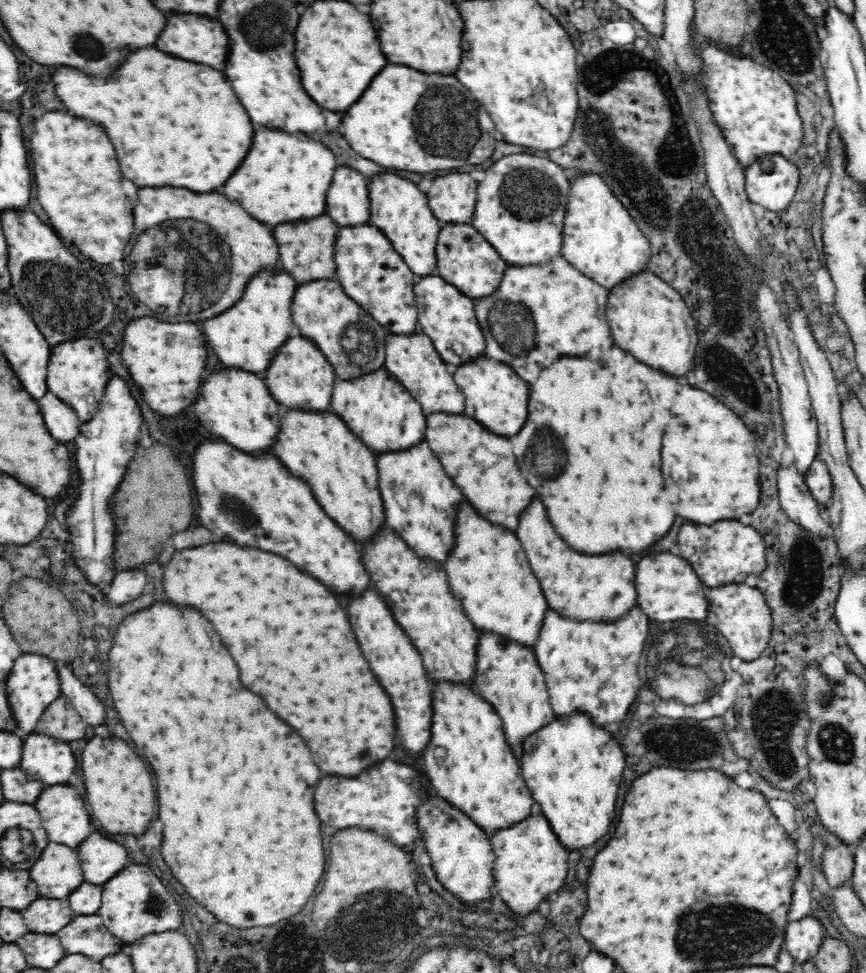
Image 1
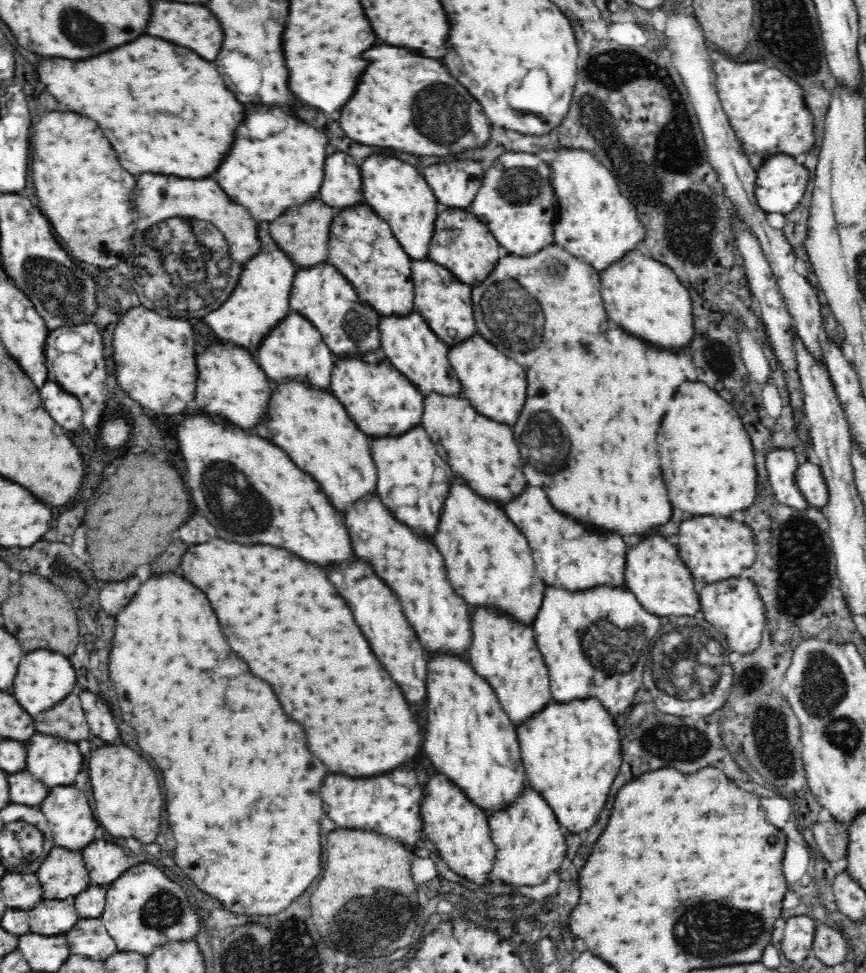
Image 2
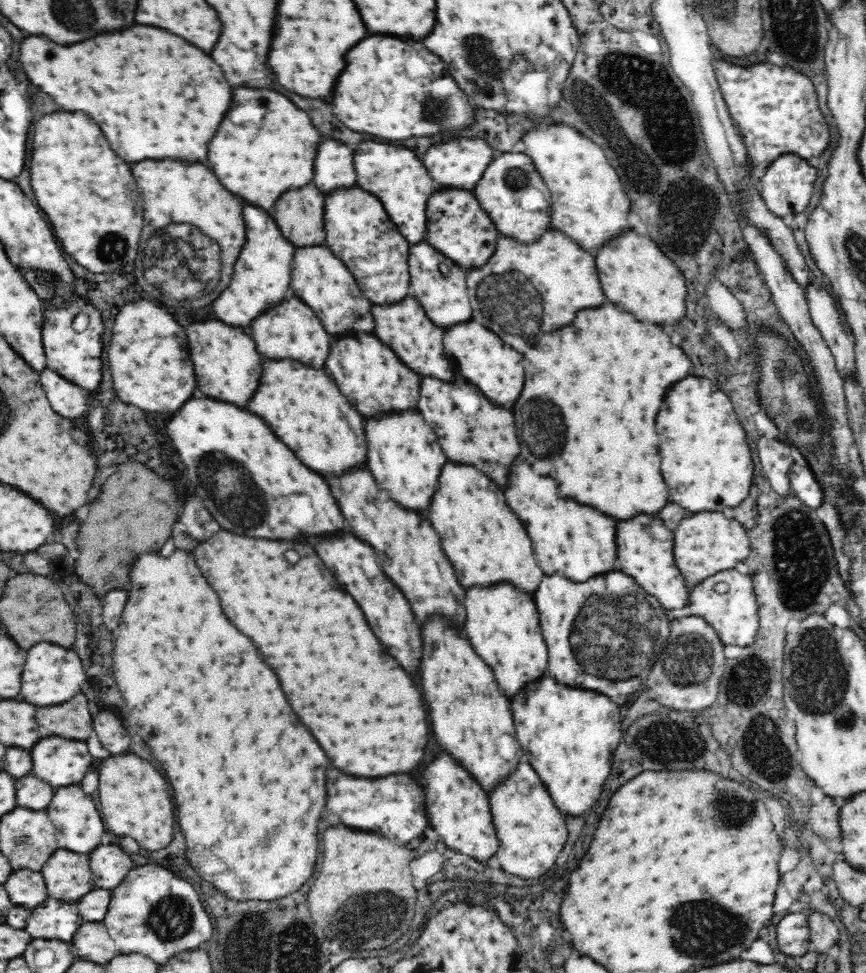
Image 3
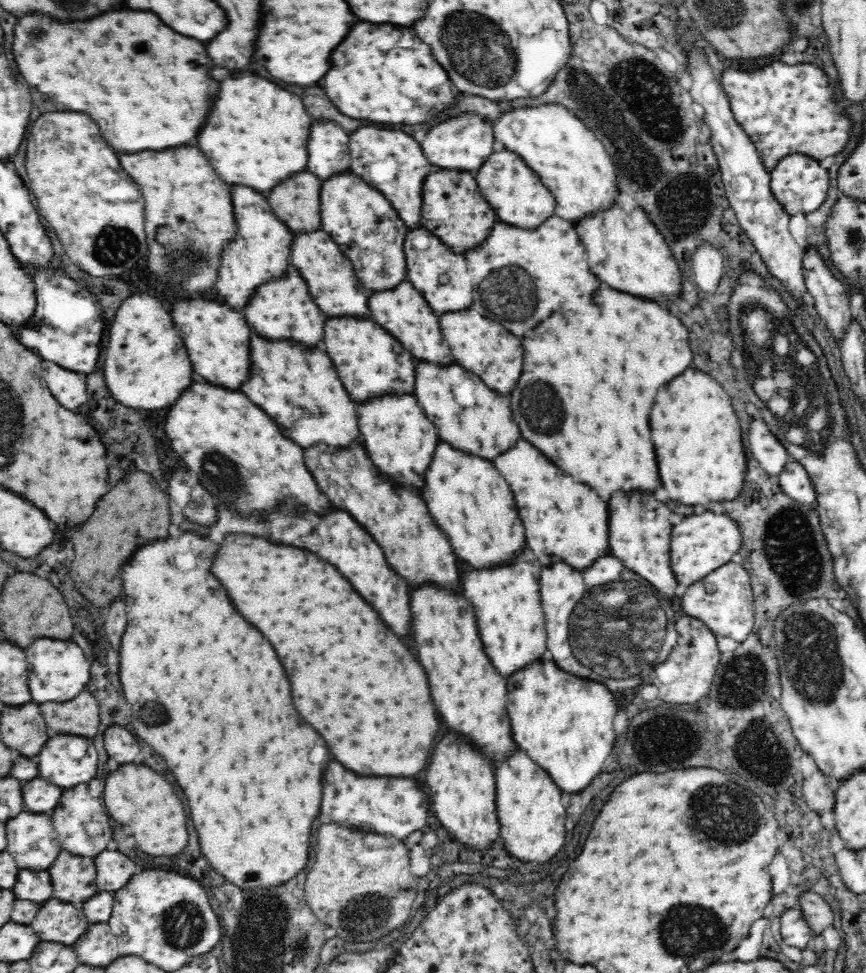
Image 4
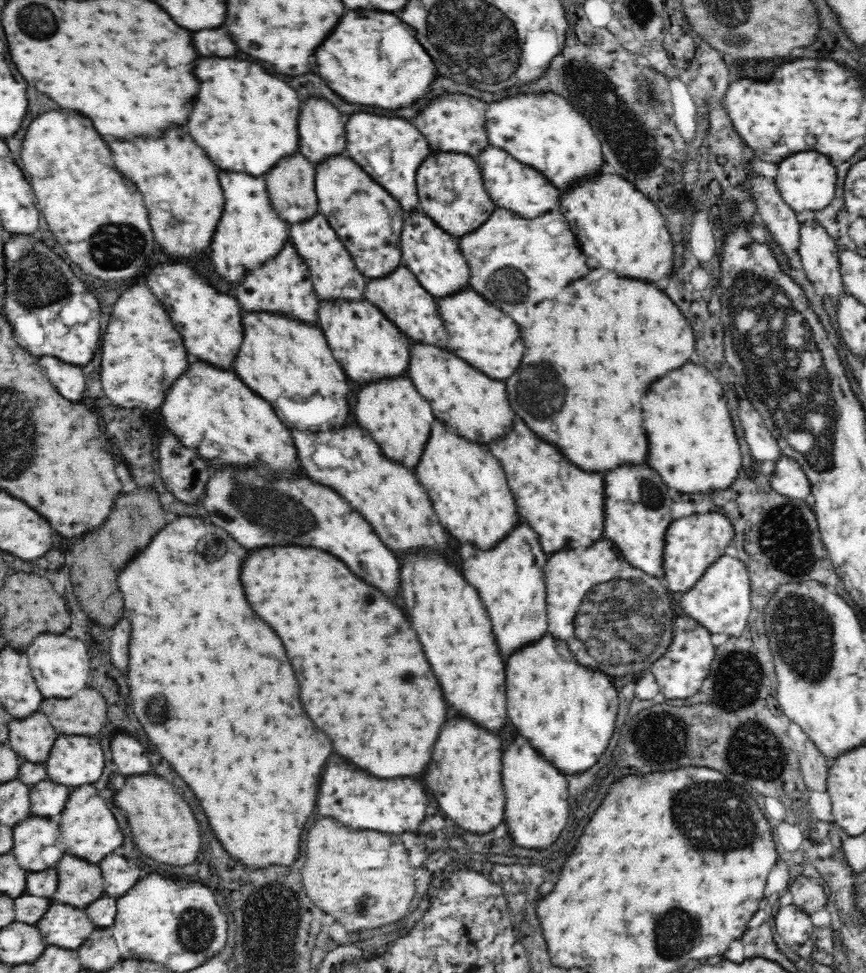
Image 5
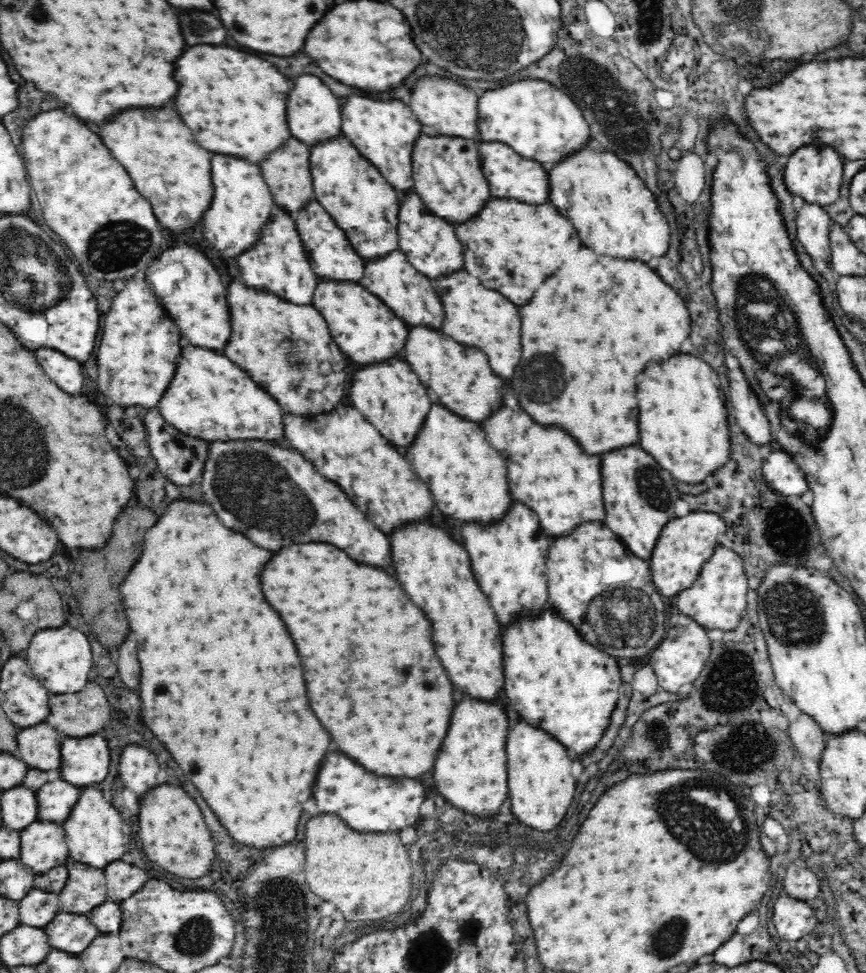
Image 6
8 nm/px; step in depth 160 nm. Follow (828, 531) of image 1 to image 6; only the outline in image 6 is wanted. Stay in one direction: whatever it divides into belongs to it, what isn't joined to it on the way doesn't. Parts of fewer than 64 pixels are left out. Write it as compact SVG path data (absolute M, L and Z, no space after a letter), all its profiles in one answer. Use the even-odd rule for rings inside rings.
M730 370L730 404L738 426L754 445L770 446L773 442L768 419L762 410L759 398L748 385L742 370Z

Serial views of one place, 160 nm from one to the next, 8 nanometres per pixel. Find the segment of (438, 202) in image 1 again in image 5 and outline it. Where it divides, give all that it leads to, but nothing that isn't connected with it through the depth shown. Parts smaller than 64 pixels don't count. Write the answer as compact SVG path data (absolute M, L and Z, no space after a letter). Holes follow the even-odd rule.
M444 93L413 118L417 129L426 137L430 153L458 153L476 160L490 144L486 130L485 112L488 104L462 93Z

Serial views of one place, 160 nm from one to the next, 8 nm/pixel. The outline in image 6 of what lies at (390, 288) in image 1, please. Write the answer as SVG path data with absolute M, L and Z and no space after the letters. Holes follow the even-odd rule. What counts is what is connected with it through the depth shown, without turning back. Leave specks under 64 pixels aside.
M341 134L335 139L318 143L310 151L310 168L313 180L314 200L318 201L330 213L337 225L344 230L348 242L364 262L384 258L389 252L399 248L399 208L400 193L384 177L380 171L365 159L358 149Z

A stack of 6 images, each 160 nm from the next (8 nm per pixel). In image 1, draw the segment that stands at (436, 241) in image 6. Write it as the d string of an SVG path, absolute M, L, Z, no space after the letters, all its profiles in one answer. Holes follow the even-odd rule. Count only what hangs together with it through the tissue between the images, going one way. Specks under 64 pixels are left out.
M438 274L416 280L413 290L418 310L418 328L432 340L432 345L444 363L454 369L474 359L486 357L485 336L475 315L474 300L448 284Z

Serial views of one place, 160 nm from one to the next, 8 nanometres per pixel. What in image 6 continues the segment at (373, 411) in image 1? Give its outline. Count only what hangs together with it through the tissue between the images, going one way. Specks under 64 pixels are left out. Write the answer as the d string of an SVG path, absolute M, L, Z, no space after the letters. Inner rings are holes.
M320 281L315 288L312 305L324 317L332 340L336 340L340 351L360 368L399 357L404 348L409 326L358 283Z

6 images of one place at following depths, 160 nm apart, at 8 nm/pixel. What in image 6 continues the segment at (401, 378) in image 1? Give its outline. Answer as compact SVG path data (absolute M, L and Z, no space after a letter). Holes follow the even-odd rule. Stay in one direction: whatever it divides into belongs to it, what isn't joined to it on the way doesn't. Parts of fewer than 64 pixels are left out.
M400 250L389 252L388 256L365 262L363 278L359 284L378 297L398 318L409 327L428 327L442 330L444 309L440 297L427 276L420 274Z

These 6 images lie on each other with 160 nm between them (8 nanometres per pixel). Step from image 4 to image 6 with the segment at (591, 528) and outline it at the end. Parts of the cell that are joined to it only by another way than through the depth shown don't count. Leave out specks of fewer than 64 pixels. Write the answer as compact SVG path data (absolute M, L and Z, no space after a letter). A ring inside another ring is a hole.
M508 384L502 408L488 420L484 422L488 428L488 442L496 446L496 450L506 458L506 468L508 468L508 484L514 500L526 504L530 510L538 514L540 526L550 538L560 538L570 534L576 526L584 522L604 522L602 512L602 478L600 478L600 456L586 456L580 446L576 446L576 440L568 436L560 428L542 428L536 424L518 404L516 396L512 394L512 388ZM514 412L522 412L522 416L514 416Z

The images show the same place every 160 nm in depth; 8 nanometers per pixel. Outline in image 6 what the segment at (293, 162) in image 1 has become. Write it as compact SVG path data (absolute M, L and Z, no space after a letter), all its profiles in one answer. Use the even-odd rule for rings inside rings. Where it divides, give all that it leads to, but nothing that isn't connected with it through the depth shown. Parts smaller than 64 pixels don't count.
M192 46L188 48L180 60L176 62L176 82L180 84L180 92L176 96L176 108L184 120L184 124L196 134L196 140L210 152L228 154L252 164L260 164L280 148L288 138L288 120L286 120L286 100L290 92L288 80L272 66L270 62L250 56L246 52L226 48L226 46Z

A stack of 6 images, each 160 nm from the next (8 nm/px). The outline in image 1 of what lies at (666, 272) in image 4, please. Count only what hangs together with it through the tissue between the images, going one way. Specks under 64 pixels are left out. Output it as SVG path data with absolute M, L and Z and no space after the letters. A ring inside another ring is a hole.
M644 270L609 292L606 316L616 346L630 352L638 362L670 376L686 376L694 368L696 323L680 294L654 273Z

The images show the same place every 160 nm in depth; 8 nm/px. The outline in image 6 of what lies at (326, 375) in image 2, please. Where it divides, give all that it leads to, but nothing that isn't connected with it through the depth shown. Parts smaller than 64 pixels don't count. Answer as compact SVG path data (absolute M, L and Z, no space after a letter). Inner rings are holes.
M275 206L273 215L264 227L262 237L248 250L238 255L236 266L240 266L241 281L252 289L268 291L288 303L312 305L318 277L308 261L304 245L296 229L294 216Z

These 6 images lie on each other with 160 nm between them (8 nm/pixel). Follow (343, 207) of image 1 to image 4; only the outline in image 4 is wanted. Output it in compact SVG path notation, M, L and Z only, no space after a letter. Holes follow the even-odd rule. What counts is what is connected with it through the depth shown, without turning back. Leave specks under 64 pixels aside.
M316 122L308 139L308 171L324 182L338 173L350 172L348 133L334 122Z

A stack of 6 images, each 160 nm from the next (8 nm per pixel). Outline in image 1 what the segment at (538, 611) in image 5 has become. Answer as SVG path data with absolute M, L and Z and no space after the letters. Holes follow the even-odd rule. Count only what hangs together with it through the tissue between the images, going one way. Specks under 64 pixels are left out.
M484 632L478 644L478 664L474 684L478 694L494 706L504 722L506 740L510 746L520 746L530 734L548 726L554 720L542 669L538 666L535 652L516 642L508 642L503 636Z

